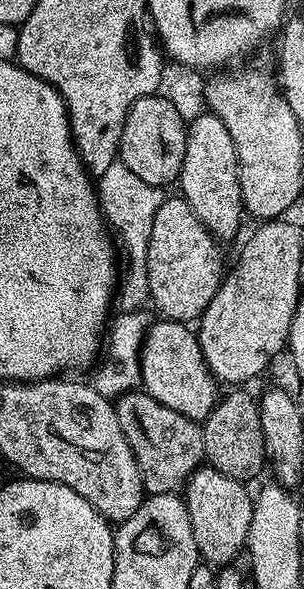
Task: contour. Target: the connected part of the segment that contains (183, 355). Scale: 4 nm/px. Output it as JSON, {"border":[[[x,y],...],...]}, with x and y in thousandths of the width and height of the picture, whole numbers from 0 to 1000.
{"border":[[[526,542],[490,555],[464,598],[464,650],[474,667],[645,716],[671,715],[720,679],[717,650],[688,628],[645,565],[612,548],[569,542]]]}

